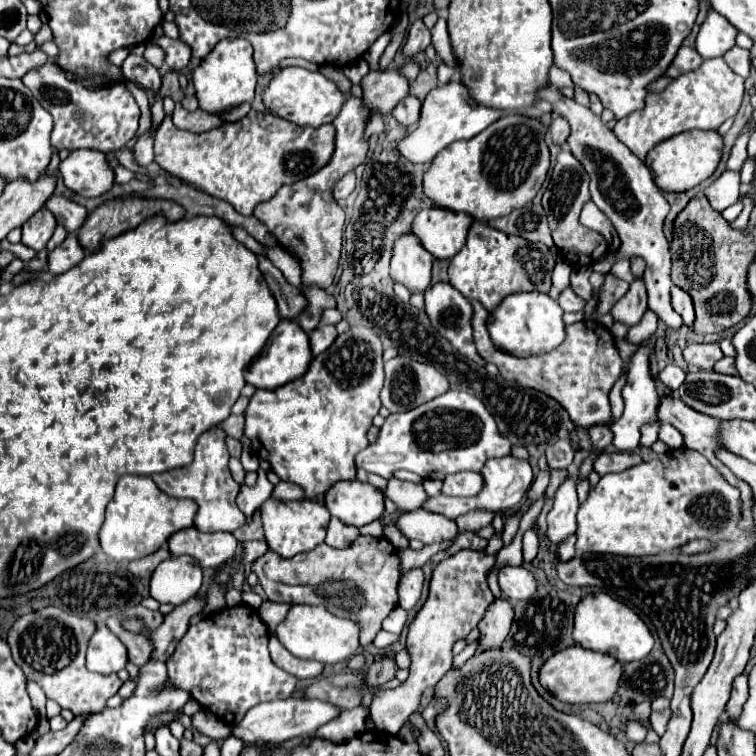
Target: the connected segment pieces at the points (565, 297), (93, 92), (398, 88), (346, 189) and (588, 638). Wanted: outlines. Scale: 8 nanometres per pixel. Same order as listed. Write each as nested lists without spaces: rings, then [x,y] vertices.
[[[566,287],[560,297],[558,297],[558,305],[564,309],[564,311],[582,311],[584,309],[584,299],[580,299],[570,287]]]
[[[48,61],[40,69],[32,69],[22,77],[34,99],[52,115],[54,129],[50,135],[54,149],[96,149],[110,153],[126,147],[136,135],[140,121],[140,107],[124,83],[108,83],[100,89],[88,89],[82,83],[68,81],[64,71]]]
[[[398,69],[382,71],[380,75],[366,75],[360,81],[362,101],[370,115],[392,113],[396,103],[408,95],[408,81],[398,73]]]
[[[350,171],[350,173],[346,173],[346,175],[336,183],[336,187],[334,187],[334,197],[336,197],[336,199],[346,199],[346,197],[354,191],[354,187],[356,187],[356,175],[354,175],[354,171]]]
[[[605,589],[586,595],[578,603],[576,615],[574,615],[574,641],[586,649],[608,653],[622,663],[640,661],[654,647],[654,637],[652,637],[648,625],[640,619],[640,615],[634,613],[628,605],[618,601]]]

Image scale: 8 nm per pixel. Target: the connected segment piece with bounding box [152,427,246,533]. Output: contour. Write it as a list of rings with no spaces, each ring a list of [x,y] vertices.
[[[212,427],[206,433],[198,437],[196,449],[194,449],[194,461],[188,467],[174,469],[168,473],[154,475],[154,483],[160,491],[164,491],[170,497],[190,497],[198,503],[198,515],[194,519],[194,525],[202,533],[216,533],[216,531],[236,531],[246,523],[244,513],[236,505],[236,497],[240,493],[240,485],[232,479],[228,469],[228,447],[226,447],[226,433],[220,427]]]

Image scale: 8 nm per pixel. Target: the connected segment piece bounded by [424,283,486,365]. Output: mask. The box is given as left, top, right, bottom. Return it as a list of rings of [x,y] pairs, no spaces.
[[[436,283],[426,293],[426,313],[430,317],[432,327],[444,335],[456,351],[466,355],[468,359],[484,365],[486,361],[478,355],[472,341],[472,305],[470,301],[456,291],[450,283]]]

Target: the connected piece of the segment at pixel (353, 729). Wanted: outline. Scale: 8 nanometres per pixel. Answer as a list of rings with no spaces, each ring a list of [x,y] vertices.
[[[356,707],[350,711],[342,711],[336,719],[332,719],[332,723],[326,723],[324,727],[320,727],[316,731],[318,737],[324,737],[328,741],[348,741],[356,735],[360,735],[364,731],[364,719],[370,711],[364,707]]]

